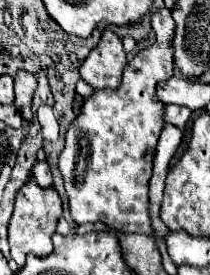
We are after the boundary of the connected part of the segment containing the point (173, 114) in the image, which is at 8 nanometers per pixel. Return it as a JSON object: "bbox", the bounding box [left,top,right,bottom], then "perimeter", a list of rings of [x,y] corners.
{"bbox":[163,105,191,127],"perimeter":[[[165,105],[163,107],[163,113],[165,113],[165,121],[167,123],[173,123],[177,127],[185,127],[189,115],[191,115],[191,109],[187,107],[181,107],[181,105]]]}

